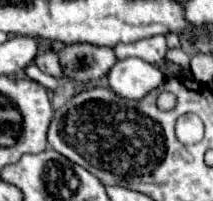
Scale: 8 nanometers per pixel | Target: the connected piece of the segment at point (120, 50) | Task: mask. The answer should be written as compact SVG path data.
M151 36L151 38L137 40L133 44L117 44L113 50L119 60L133 56L133 58L141 58L149 64L159 64L165 58L167 42L165 42L165 36Z

